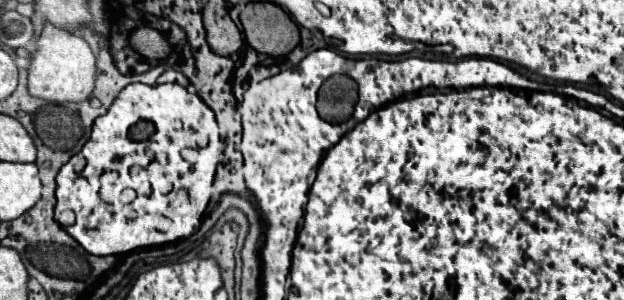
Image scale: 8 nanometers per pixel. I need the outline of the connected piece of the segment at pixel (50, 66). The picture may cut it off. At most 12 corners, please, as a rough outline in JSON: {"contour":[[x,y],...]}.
{"contour":[[44,27],[30,95],[86,101],[98,75],[80,35]]}

